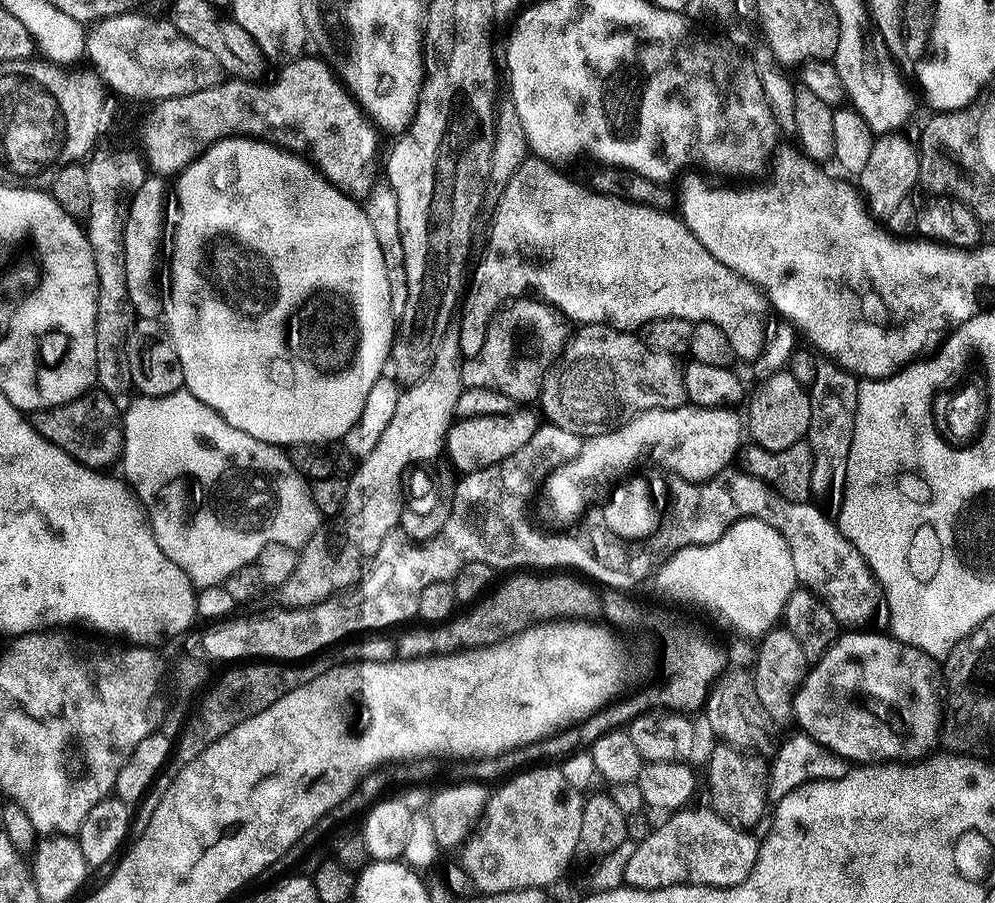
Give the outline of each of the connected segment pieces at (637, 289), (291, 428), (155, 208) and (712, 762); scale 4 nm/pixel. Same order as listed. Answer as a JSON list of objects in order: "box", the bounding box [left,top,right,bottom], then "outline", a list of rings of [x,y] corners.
[{"box":[458,158,770,362],"outline":[[[529,158],[508,179],[508,183],[503,185],[501,192],[504,193],[501,194],[500,201],[496,204],[496,217],[493,218],[492,229],[488,232],[488,245],[484,248],[484,257],[481,258],[480,265],[477,268],[475,265],[471,269],[470,283],[467,285],[466,295],[463,297],[462,307],[458,312],[458,324],[460,320],[458,346],[460,347],[461,357],[467,358],[478,354],[478,350],[482,350],[484,331],[488,329],[488,323],[492,321],[493,316],[499,313],[502,306],[517,298],[527,297],[532,293],[535,293],[545,305],[561,312],[569,321],[575,322],[577,320],[575,323],[580,326],[585,324],[610,324],[612,327],[621,330],[640,330],[654,318],[670,318],[671,316],[686,318],[693,322],[701,320],[714,322],[714,326],[722,326],[722,330],[726,330],[726,338],[730,338],[731,344],[734,345],[734,354],[737,361],[755,362],[760,357],[764,349],[764,336],[768,333],[770,323],[770,317],[768,317],[770,305],[764,292],[759,287],[752,284],[751,281],[745,280],[738,272],[728,269],[722,262],[718,262],[718,259],[714,258],[713,254],[710,254],[710,251],[706,250],[698,238],[691,233],[679,215],[668,210],[652,208],[649,204],[633,204],[631,200],[619,196],[603,196],[601,192],[593,192],[591,187],[584,185],[583,188],[582,185],[567,180],[556,168],[559,167],[553,166],[547,160]]]},{"box":[166,136,398,446],"outline":[[[233,136],[226,140],[217,140],[194,163],[187,164],[184,171],[175,177],[174,183],[176,183],[176,225],[172,228],[172,253],[166,260],[166,274],[174,274],[174,264],[176,264],[176,272],[182,272],[182,274],[184,272],[188,274],[188,266],[200,266],[200,268],[204,268],[208,264],[210,266],[220,266],[220,378],[212,380],[212,376],[210,376],[208,384],[206,384],[206,378],[204,378],[204,382],[198,380],[198,384],[194,384],[194,390],[186,391],[192,394],[194,398],[198,398],[198,402],[202,402],[208,408],[213,408],[227,424],[234,426],[234,430],[242,430],[246,434],[250,434],[250,438],[258,438],[267,444],[277,446],[315,444],[324,446],[327,445],[327,440],[343,441],[346,430],[350,430],[350,426],[354,426],[354,422],[358,422],[358,414],[362,414],[362,406],[366,403],[366,394],[370,394],[370,386],[374,386],[374,382],[378,382],[378,378],[385,375],[386,365],[389,363],[392,354],[394,337],[398,332],[398,320],[397,317],[392,315],[392,307],[390,306],[390,282],[386,278],[386,262],[382,262],[382,246],[378,246],[378,237],[374,235],[374,229],[370,227],[370,218],[366,218],[363,207],[352,197],[338,191],[320,173],[319,168],[309,163],[303,155],[278,148],[274,144],[269,144],[267,140],[257,140],[246,136]]]},{"box":[122,175,164,320],"outline":[[[149,175],[137,192],[132,193],[124,218],[122,255],[126,290],[137,317],[155,320],[162,312],[162,292],[156,289],[156,259],[160,256],[160,231],[164,228],[164,184],[159,175]]]},{"box":[708,742,770,830],"outline":[[[727,742],[717,743],[717,748],[708,756],[708,796],[710,807],[713,812],[717,812],[719,816],[724,817],[734,825],[737,825],[745,830],[755,829],[755,824],[764,816],[764,811],[767,810],[768,804],[770,808],[770,797],[768,793],[769,782],[769,761],[763,760],[763,755],[753,754],[748,750],[741,750],[734,744]]]}]

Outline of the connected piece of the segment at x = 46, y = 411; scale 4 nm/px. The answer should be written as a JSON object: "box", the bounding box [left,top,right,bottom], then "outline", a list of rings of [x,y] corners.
{"box":[31,394,124,470],"outline":[[[85,394],[66,402],[62,406],[53,408],[44,408],[31,417],[31,426],[35,429],[37,435],[47,444],[52,444],[65,455],[77,460],[79,464],[85,464],[87,468],[104,470],[107,464],[112,464],[121,459],[124,450],[124,433],[122,431],[121,421],[118,419],[118,410],[108,404],[103,408],[96,400],[91,400],[91,395]]]}

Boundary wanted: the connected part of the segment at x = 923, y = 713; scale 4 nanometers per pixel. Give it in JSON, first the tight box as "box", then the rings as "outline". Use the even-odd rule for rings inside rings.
{"box":[792,630,942,766],"outline":[[[848,630],[845,634],[837,635],[836,641],[828,647],[826,654],[822,654],[819,660],[815,661],[805,671],[804,680],[800,683],[800,688],[796,691],[792,701],[792,711],[794,720],[800,723],[799,731],[814,739],[823,747],[828,748],[832,752],[836,752],[844,760],[851,762],[856,766],[864,766],[869,764],[882,764],[885,762],[915,762],[921,758],[927,757],[933,751],[932,747],[937,747],[938,737],[942,727],[942,700],[938,695],[938,684],[932,681],[932,664],[933,657],[925,654],[922,650],[918,650],[914,646],[904,644],[900,640],[892,639],[891,635],[883,634],[879,636],[876,632],[864,632],[868,630]]]}

